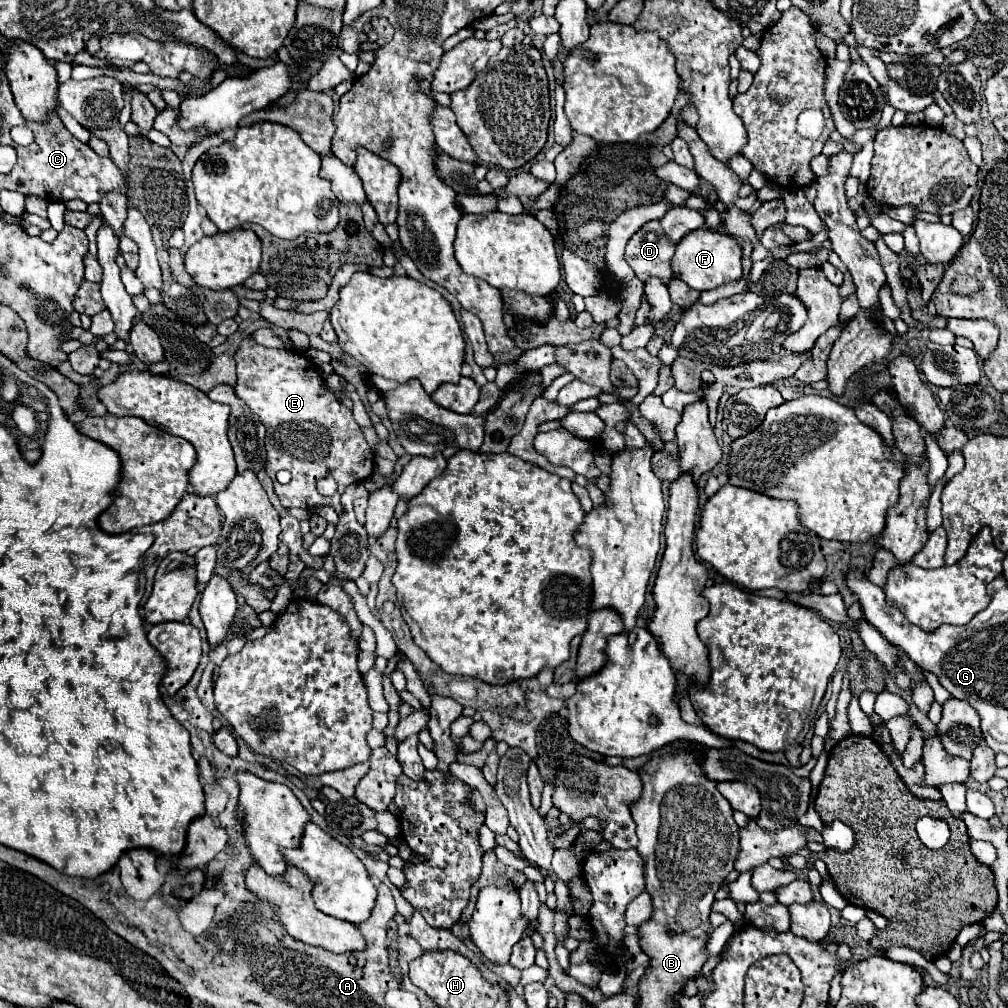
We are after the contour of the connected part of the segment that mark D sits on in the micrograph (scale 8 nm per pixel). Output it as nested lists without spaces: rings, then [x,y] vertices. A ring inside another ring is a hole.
[[[648,221],[628,241],[626,261],[640,281],[646,281],[648,277],[660,277],[664,283],[668,283],[672,277],[670,261],[676,245],[678,243],[666,237],[660,221]]]

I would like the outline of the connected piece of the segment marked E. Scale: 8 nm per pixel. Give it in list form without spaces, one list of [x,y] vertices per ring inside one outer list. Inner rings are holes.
[[[244,339],[236,351],[236,395],[260,417],[266,427],[268,465],[266,473],[274,481],[274,491],[280,497],[282,507],[302,507],[314,511],[318,507],[332,507],[342,513],[340,495],[356,481],[364,481],[374,471],[374,455],[364,439],[362,429],[334,393],[324,387],[324,379],[316,371],[316,365],[302,353],[288,349],[268,349],[256,345],[252,339]],[[286,469],[292,473],[288,485],[276,481],[276,473]],[[324,477],[334,477],[338,489],[332,497],[320,495],[316,483]]]

